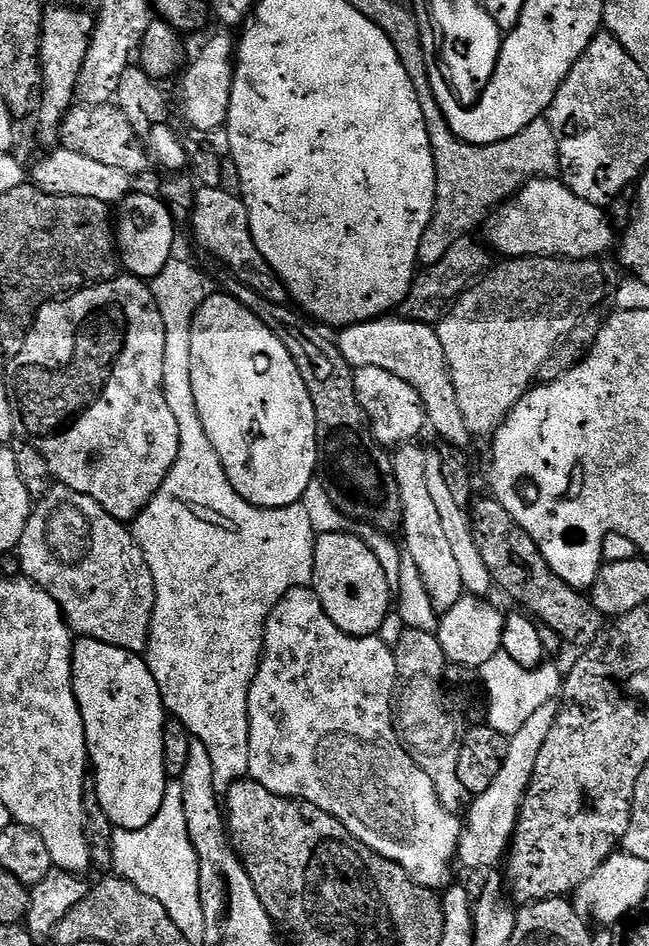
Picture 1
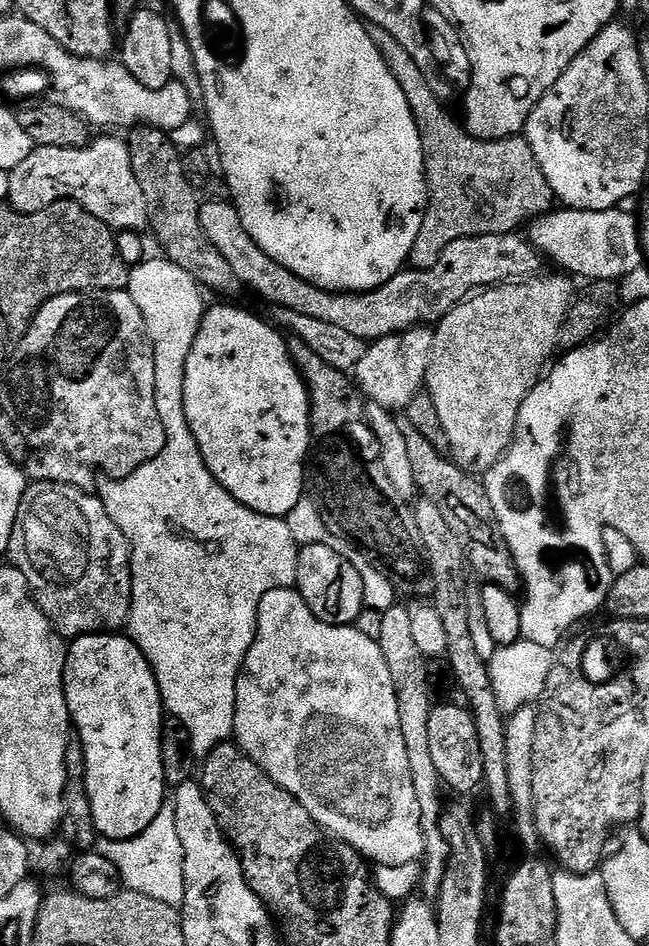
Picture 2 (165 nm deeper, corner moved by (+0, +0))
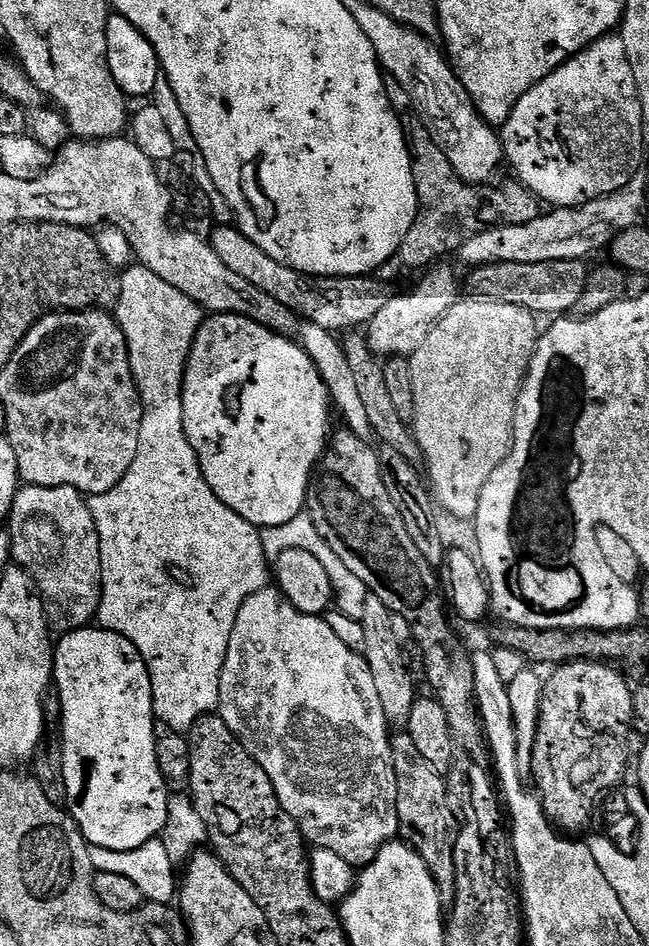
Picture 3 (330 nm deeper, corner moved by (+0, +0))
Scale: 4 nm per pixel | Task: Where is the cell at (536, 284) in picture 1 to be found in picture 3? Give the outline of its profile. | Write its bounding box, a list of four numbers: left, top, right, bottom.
[410,298,542,521]

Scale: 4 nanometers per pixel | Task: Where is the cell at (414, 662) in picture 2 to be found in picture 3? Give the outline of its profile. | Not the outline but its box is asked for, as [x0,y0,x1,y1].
[362,598,418,729]

